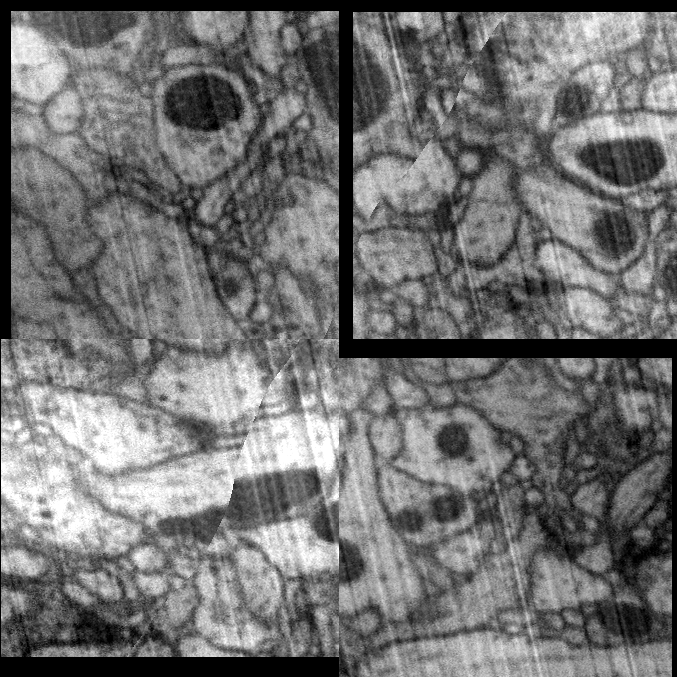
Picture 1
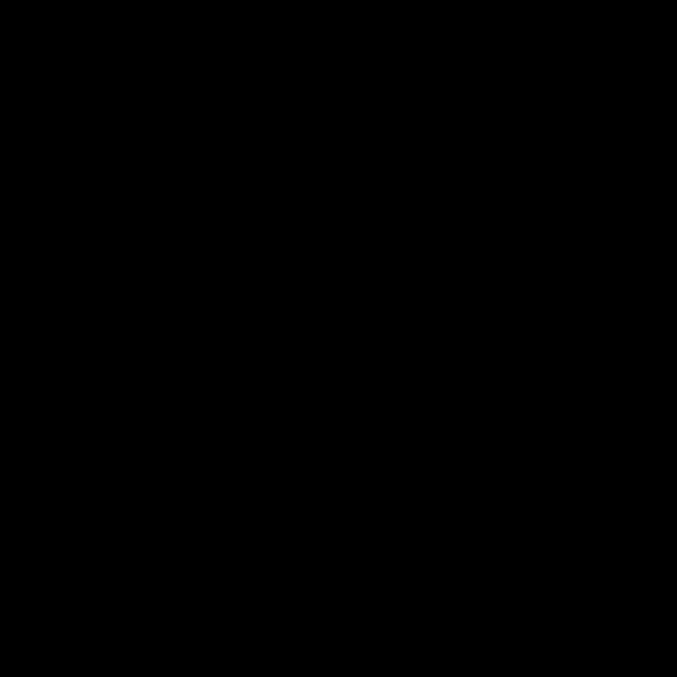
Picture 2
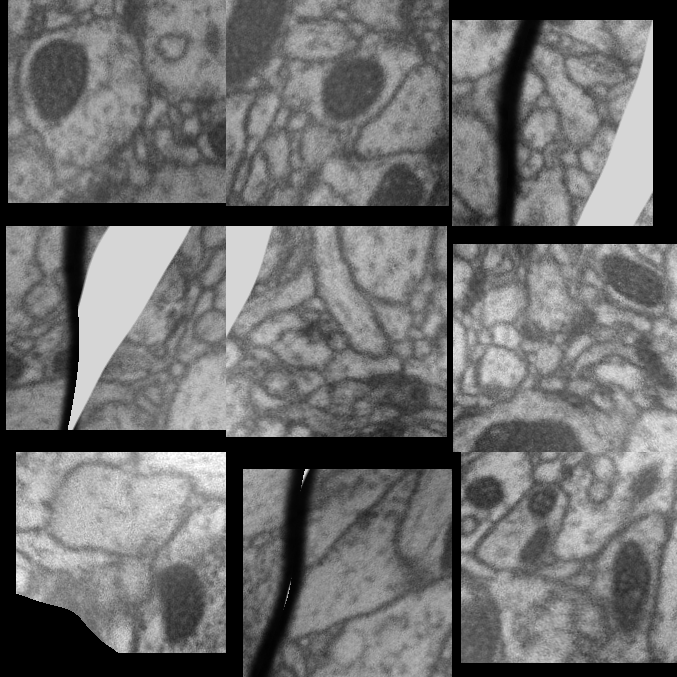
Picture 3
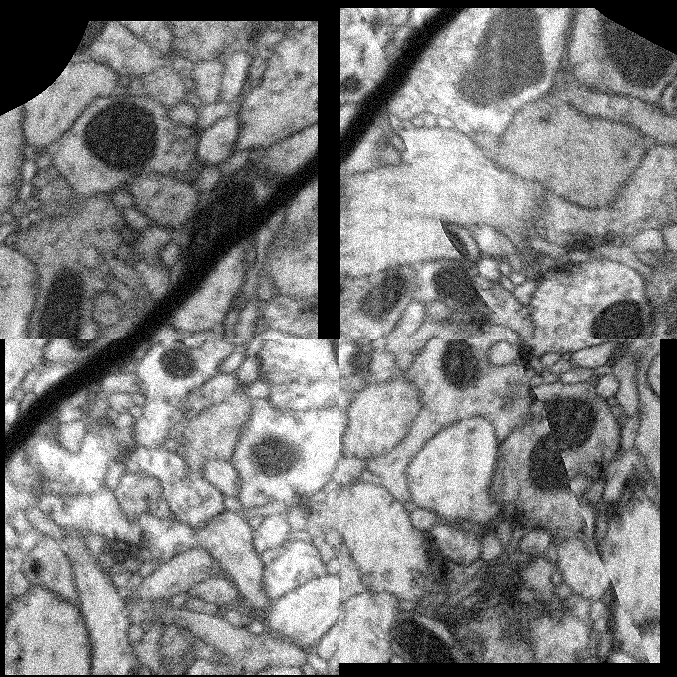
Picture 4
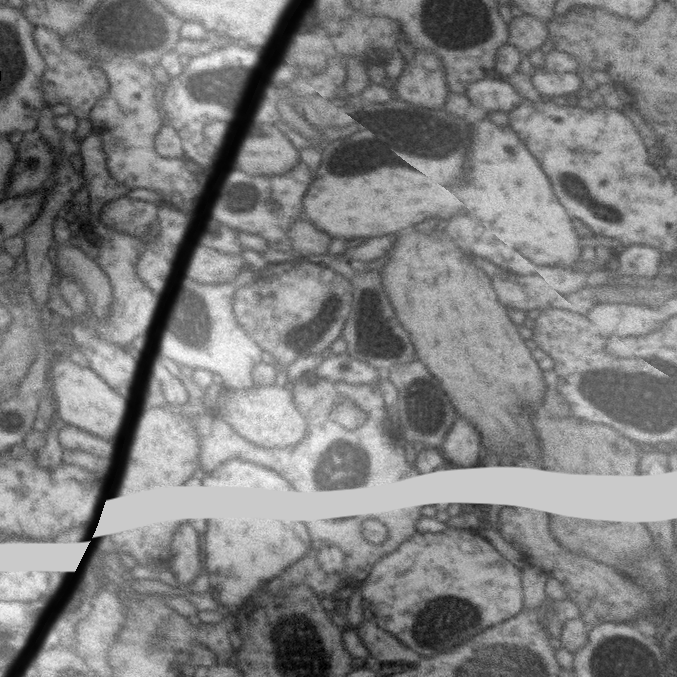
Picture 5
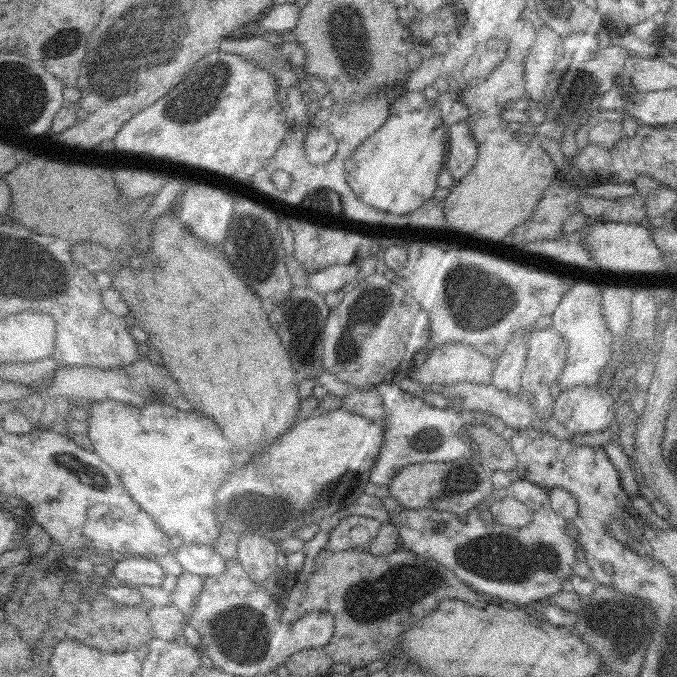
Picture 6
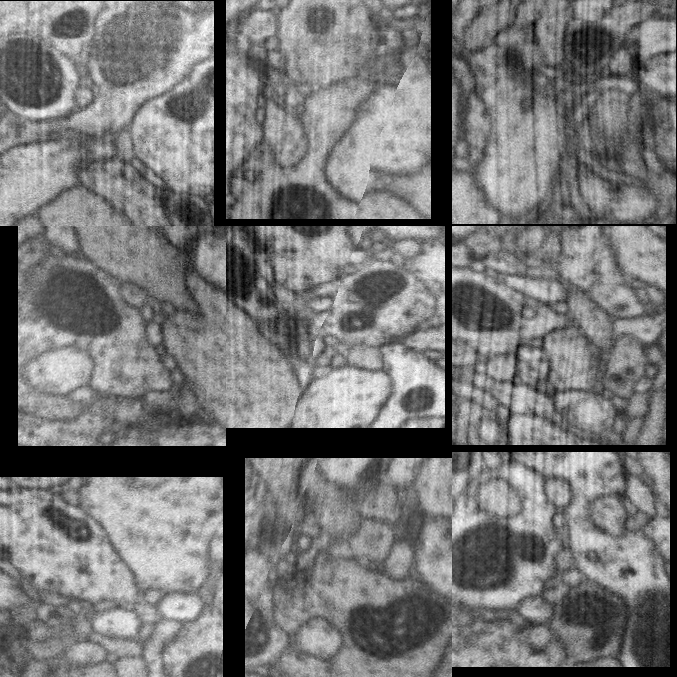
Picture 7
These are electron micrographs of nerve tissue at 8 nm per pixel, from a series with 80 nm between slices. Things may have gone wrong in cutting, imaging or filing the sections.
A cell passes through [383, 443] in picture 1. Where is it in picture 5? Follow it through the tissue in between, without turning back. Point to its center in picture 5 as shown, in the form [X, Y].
[307, 239]

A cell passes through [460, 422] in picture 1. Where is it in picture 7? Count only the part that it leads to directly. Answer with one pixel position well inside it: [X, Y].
[421, 389]

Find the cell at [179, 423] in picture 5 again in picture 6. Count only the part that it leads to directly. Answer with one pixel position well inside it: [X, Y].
[495, 196]

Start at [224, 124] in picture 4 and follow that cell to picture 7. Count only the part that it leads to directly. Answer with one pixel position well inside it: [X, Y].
[173, 606]

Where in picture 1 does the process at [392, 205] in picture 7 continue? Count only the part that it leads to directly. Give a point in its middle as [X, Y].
[390, 255]

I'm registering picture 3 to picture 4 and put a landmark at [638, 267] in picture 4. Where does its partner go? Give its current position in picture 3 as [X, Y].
[51, 167]

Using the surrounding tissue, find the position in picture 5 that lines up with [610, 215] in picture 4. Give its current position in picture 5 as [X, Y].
[570, 567]

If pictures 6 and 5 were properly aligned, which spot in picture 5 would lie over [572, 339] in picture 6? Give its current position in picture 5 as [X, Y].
[142, 278]

